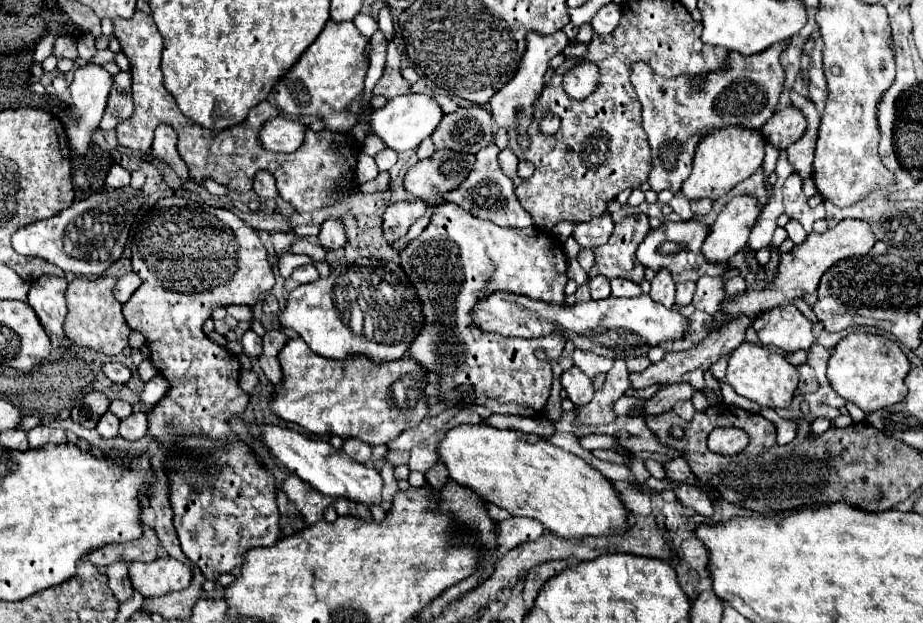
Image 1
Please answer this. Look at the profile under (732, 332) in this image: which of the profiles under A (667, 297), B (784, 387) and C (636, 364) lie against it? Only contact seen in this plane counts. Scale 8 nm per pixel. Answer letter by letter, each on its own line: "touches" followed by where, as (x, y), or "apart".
A: apart
B: touches (737, 346)
C: touches (641, 370)

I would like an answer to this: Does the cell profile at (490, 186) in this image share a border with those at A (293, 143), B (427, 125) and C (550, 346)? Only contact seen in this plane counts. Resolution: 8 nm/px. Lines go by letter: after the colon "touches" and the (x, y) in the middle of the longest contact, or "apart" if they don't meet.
A: apart
B: apart
C: touches (483, 219)

